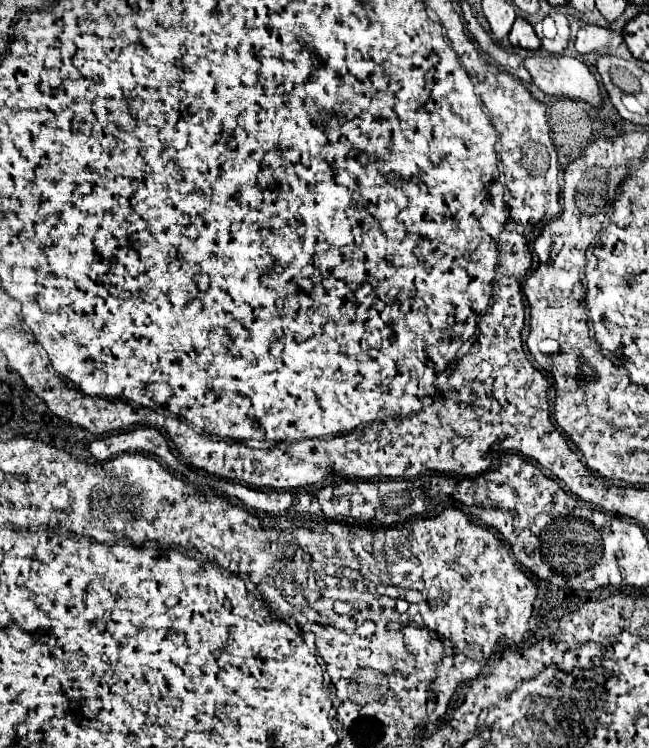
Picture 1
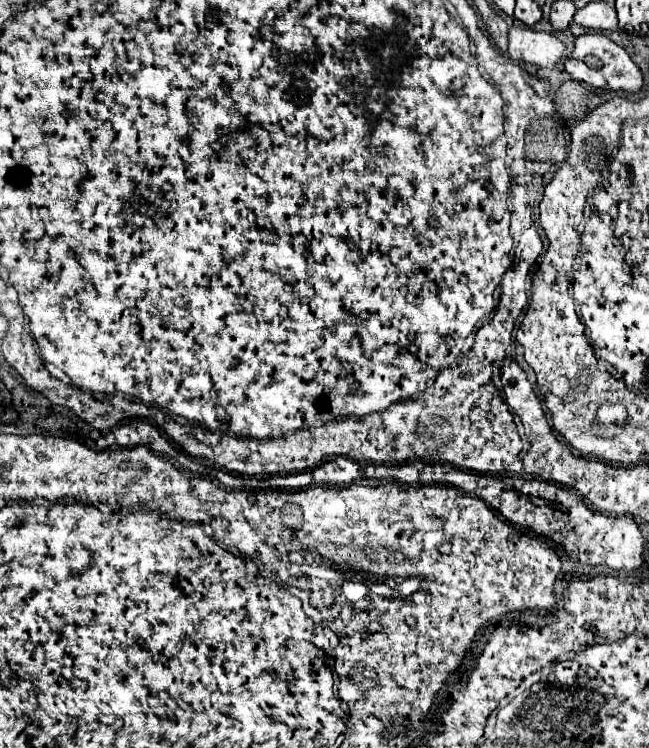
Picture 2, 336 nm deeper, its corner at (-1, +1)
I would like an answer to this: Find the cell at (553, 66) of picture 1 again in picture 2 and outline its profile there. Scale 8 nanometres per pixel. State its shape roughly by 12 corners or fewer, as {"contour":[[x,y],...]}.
{"contour":[[531,27],[509,29],[509,57],[553,67],[565,45]]}

